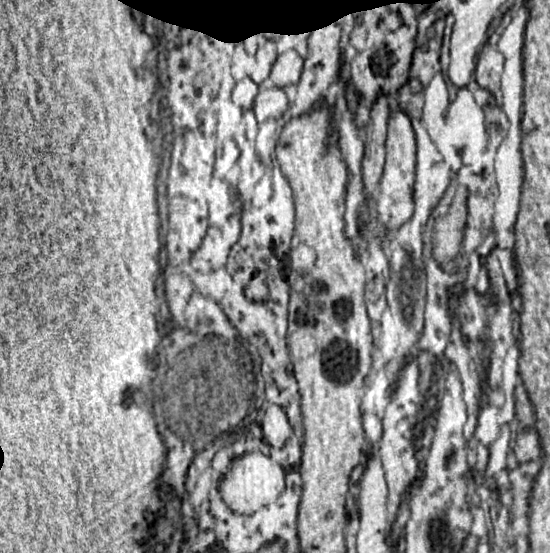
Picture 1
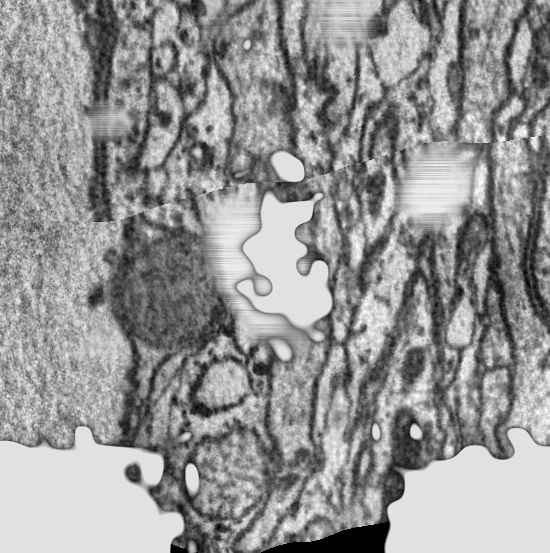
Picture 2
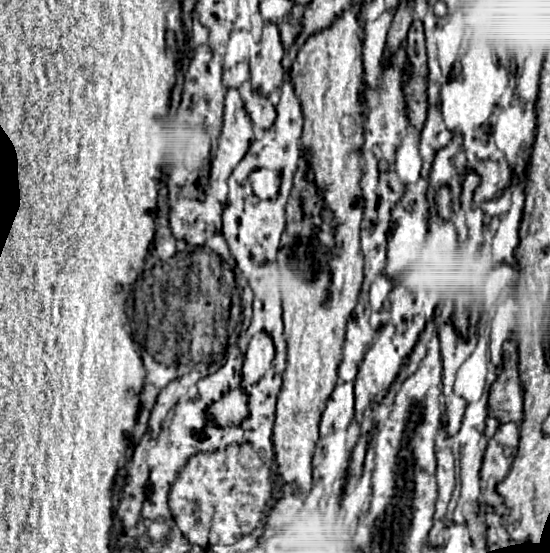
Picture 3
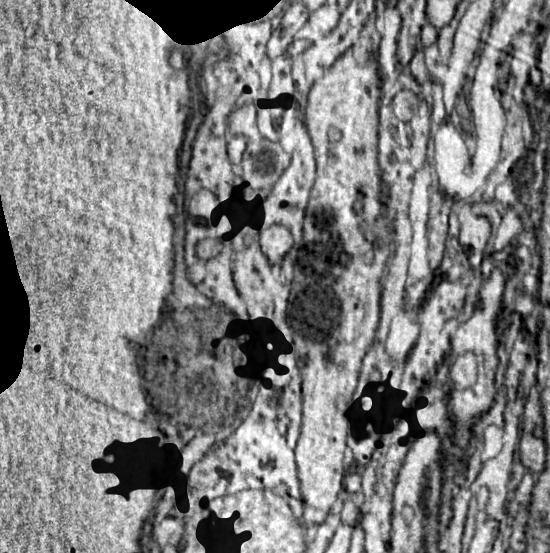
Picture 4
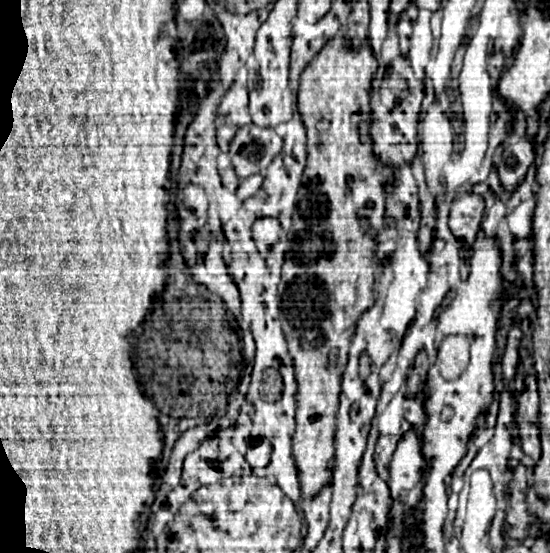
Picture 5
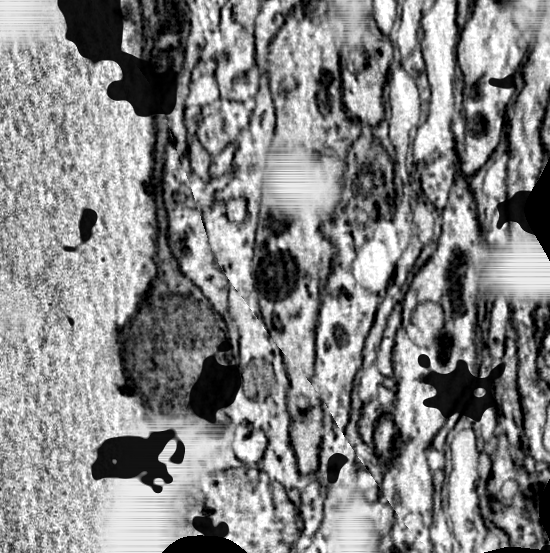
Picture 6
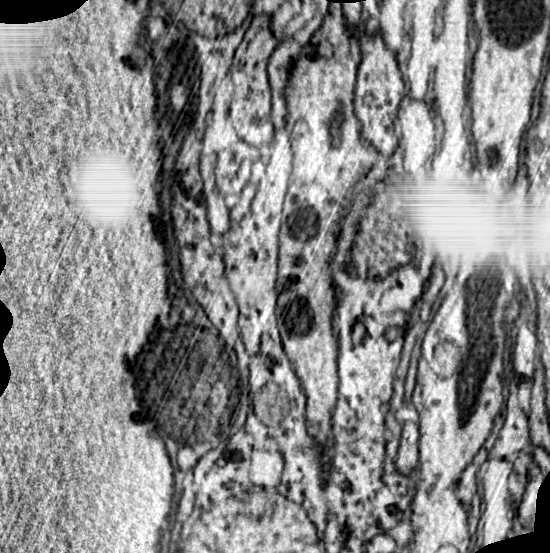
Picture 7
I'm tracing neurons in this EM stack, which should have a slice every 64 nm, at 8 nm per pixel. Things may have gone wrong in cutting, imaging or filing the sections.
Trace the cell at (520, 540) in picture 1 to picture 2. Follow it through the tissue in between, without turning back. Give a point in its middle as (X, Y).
(495, 385)

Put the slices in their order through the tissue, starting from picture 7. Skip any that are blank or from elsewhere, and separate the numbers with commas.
7, 6, 5, 4, 3, 2, 1

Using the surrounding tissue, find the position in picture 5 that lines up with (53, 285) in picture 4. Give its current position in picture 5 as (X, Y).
(43, 275)

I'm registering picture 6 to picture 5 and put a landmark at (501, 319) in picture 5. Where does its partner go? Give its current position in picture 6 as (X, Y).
(474, 284)

